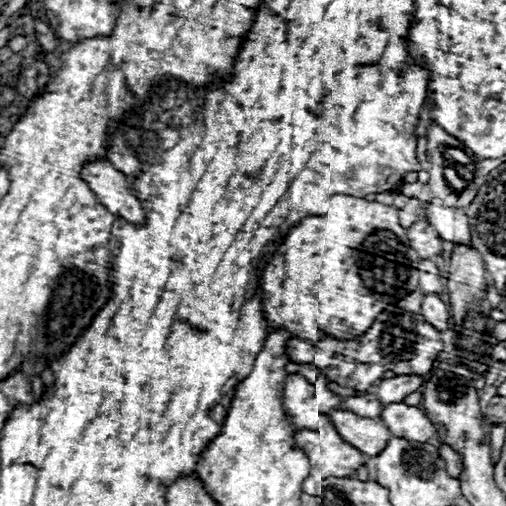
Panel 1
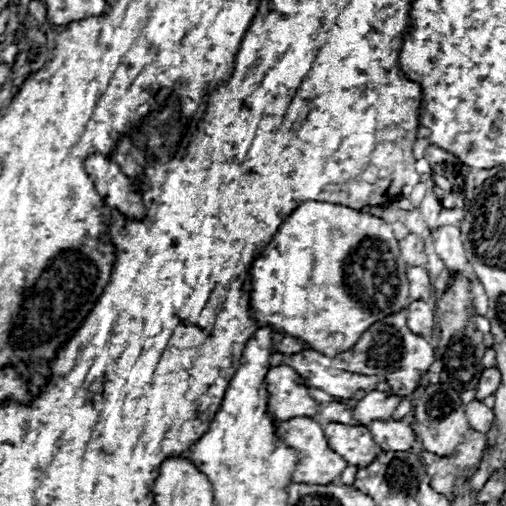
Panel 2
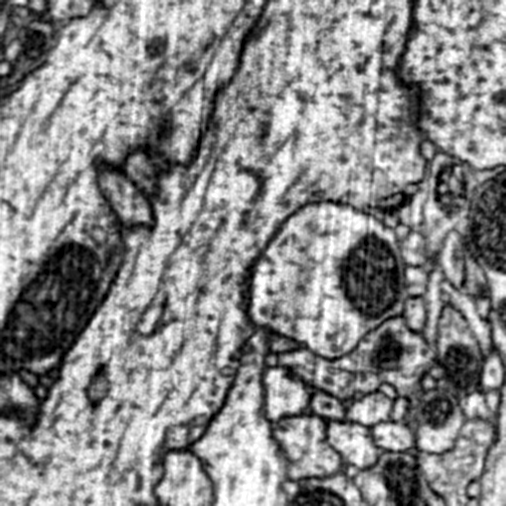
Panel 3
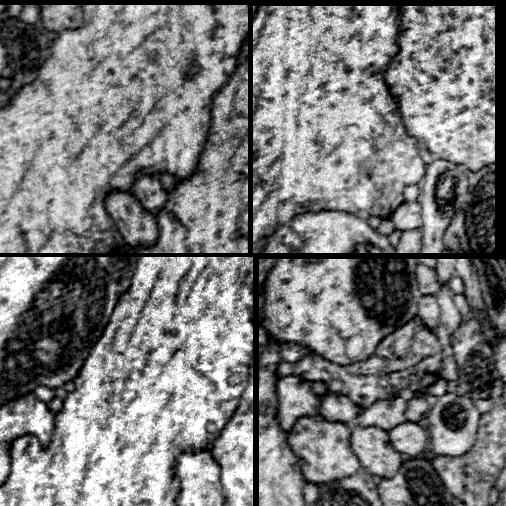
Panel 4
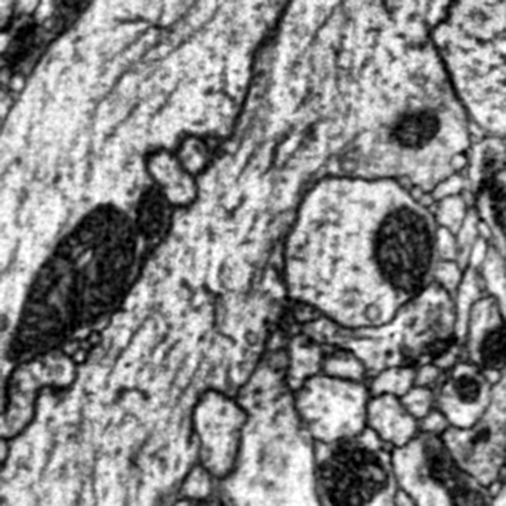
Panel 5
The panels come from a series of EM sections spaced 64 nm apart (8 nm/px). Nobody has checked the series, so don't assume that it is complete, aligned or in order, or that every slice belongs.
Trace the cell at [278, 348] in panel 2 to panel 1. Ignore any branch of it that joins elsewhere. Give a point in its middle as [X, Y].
[304, 353]

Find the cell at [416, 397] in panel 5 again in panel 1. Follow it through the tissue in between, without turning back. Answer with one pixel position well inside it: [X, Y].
[411, 423]

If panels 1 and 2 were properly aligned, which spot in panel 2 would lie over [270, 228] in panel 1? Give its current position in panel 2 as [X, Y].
[263, 218]

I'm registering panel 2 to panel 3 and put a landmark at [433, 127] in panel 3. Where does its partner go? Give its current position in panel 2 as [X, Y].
[431, 126]

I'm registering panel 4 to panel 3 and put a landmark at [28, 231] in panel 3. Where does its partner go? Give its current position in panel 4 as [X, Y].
[30, 245]

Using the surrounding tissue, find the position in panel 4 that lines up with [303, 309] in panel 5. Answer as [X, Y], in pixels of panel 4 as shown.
[285, 349]

